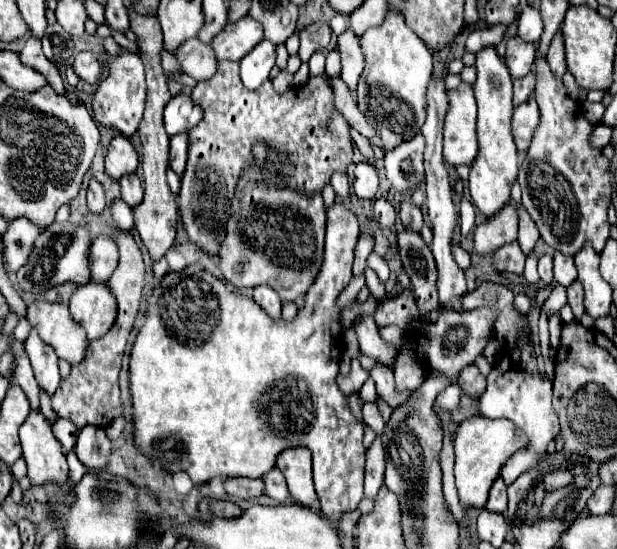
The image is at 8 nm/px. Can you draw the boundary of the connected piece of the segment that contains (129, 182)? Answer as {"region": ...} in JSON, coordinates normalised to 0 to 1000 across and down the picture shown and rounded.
{"region":[[[214,315],[207,322],[194,322],[194,344],[198,344],[198,362],[217,377],[230,366],[230,355],[233,355],[233,344],[230,344],[230,330],[224,322],[224,315]]]}

